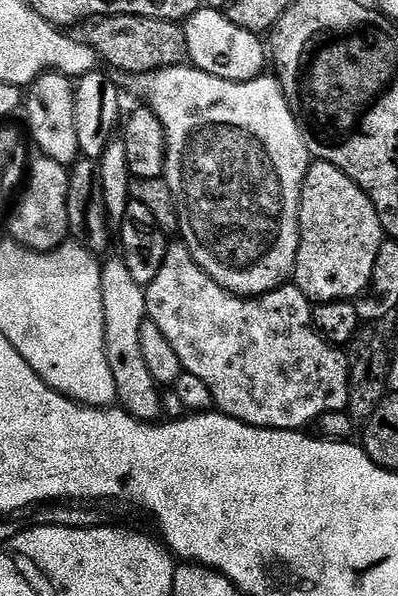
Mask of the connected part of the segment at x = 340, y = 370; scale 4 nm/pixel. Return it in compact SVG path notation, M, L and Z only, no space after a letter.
M171 241L167 244L165 265L161 265L157 277L153 277L153 281L145 290L147 293L147 317L153 321L153 325L161 328L161 333L165 333L165 337L173 345L177 357L181 357L184 372L193 377L198 377L199 380L205 381L205 385L209 385L209 393L213 393L214 406L222 414L228 415L230 419L248 423L250 427L269 427L272 431L299 431L300 429L310 428L325 413L346 411L347 402L349 401L348 356L334 343L328 343L315 330L315 322L311 316L313 310L312 300L308 299L300 287L284 285L254 297L234 295L233 292L226 291L221 285L217 285L217 281L213 281L213 277L209 277L209 273L205 273L205 269L201 269L201 265L197 265L193 253L189 253L189 249L183 242Z

